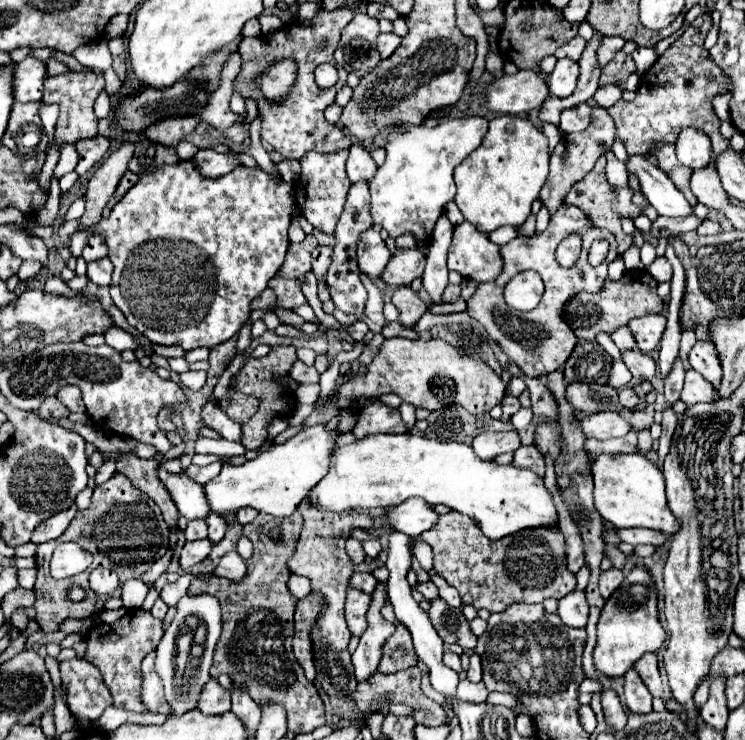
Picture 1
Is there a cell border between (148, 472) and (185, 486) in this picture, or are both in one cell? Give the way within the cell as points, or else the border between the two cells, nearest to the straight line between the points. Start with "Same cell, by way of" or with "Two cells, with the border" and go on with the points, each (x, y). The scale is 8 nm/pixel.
Two cells, with the border (162, 466), (159, 469), (160, 480), (167, 488), (172, 502), (176, 505), (179, 516)

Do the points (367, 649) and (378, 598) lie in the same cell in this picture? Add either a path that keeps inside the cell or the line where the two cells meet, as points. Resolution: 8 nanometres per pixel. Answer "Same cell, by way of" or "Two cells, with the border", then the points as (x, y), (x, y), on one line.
Same cell, by way of (376, 625)

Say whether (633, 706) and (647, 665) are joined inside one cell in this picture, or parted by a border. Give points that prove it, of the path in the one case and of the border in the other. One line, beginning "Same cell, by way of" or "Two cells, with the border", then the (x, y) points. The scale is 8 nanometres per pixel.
Two cells, with the border (633, 667), (634, 670), (636, 670), (636, 672), (640, 675), (642, 682), (644, 682), (645, 687), (648, 688), (653, 698)

